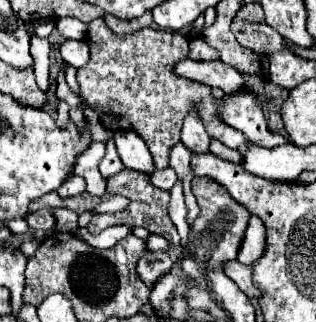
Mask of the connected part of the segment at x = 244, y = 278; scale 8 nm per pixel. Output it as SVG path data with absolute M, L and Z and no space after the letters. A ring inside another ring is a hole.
M235 260L235 262L227 264L225 272L227 272L227 276L229 276L229 278L231 278L231 280L233 280L249 298L259 300L259 298L263 296L263 290L257 288L255 282L253 282L253 270L251 270L251 266L239 264L239 262Z

